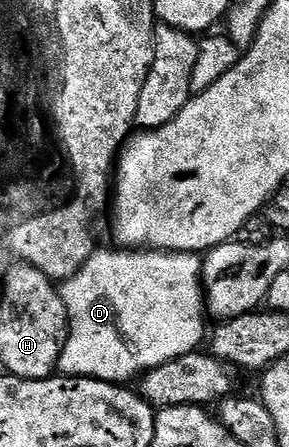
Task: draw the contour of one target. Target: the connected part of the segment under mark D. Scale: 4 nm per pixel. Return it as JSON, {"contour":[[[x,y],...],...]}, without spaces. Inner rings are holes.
{"contour":[[[96,249],[84,261],[84,265],[72,278],[61,284],[60,294],[66,303],[66,316],[70,319],[70,329],[66,333],[66,344],[58,362],[58,371],[66,377],[81,377],[83,379],[102,379],[105,383],[119,385],[129,384],[129,379],[137,380],[147,371],[156,369],[168,361],[176,361],[185,355],[195,354],[198,347],[203,346],[208,335],[206,327],[207,316],[204,314],[204,288],[202,285],[202,259],[197,254],[188,251],[155,251],[153,249],[117,249],[118,251],[102,251]]]}

